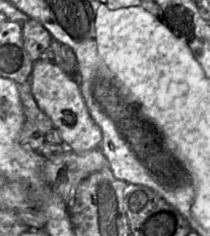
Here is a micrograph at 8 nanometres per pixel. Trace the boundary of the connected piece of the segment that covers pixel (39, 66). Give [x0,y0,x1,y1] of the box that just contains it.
[30,59,101,153]

